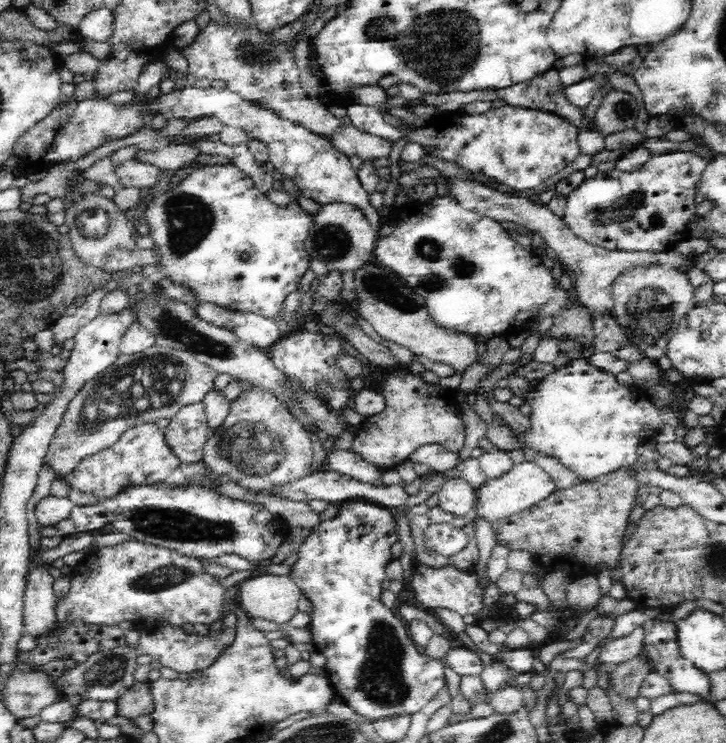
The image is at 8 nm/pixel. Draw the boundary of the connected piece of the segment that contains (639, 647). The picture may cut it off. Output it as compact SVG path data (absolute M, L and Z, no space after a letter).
M636 627L630 634L606 643L597 658L602 663L617 665L621 662L640 657L644 655L643 638L643 627Z

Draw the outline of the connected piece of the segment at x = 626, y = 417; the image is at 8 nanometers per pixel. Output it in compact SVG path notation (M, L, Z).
M585 358L571 359L530 390L527 396L527 402L531 406L530 430L516 434L516 440L527 449L556 458L584 482L596 482L606 474L632 466L640 461L637 455L640 444L644 443L644 438L655 436L654 430L664 422L666 414L651 401L624 398L622 390L624 385L612 373L598 370Z

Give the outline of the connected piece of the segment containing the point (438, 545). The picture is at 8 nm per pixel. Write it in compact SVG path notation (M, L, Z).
M434 523L425 530L426 546L446 557L454 556L467 544L468 536L448 523Z

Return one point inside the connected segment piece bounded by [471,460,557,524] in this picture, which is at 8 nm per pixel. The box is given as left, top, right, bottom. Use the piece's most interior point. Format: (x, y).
(526, 484)

